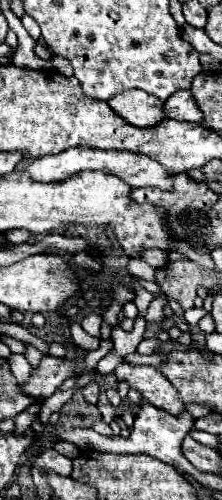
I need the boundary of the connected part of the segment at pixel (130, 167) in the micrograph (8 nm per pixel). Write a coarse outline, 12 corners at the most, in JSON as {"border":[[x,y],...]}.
{"border":[[76,146],[34,158],[32,180],[58,182],[102,170],[132,188],[172,190],[170,170],[122,150]]}

